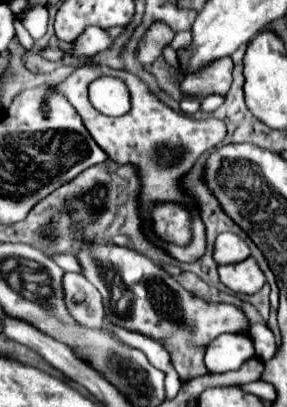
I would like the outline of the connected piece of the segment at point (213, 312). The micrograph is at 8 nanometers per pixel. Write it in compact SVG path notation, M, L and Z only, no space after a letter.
M71 226L71 230L81 242L81 250L77 252L81 274L101 292L107 320L159 340L169 350L179 378L189 380L207 372L203 364L205 346L221 332L241 332L249 328L247 318L239 308L199 300L141 252L107 242L89 242L85 240L83 228L75 230L75 226Z

